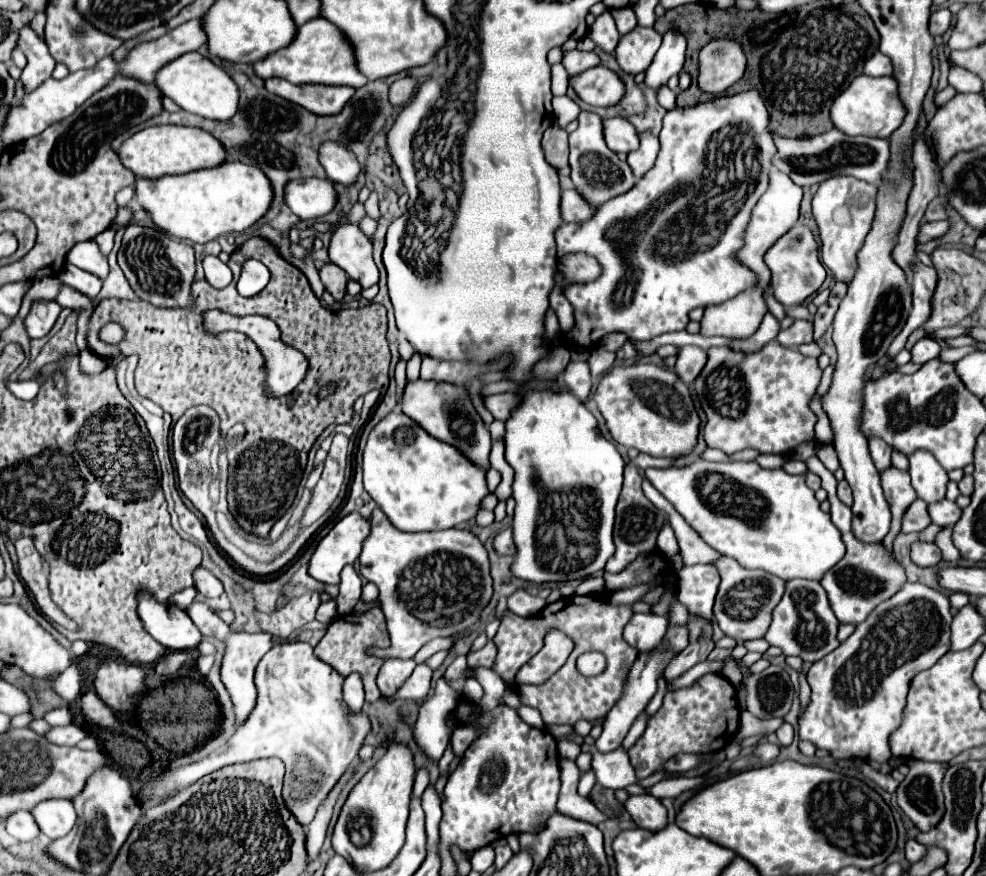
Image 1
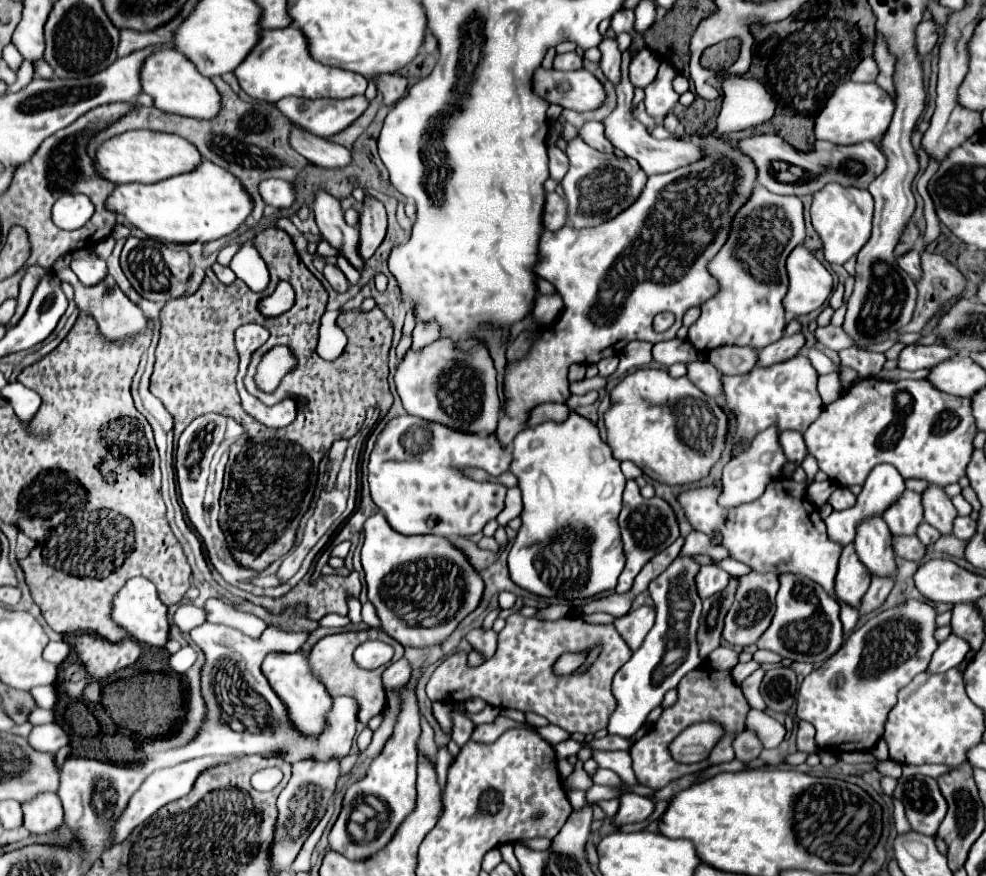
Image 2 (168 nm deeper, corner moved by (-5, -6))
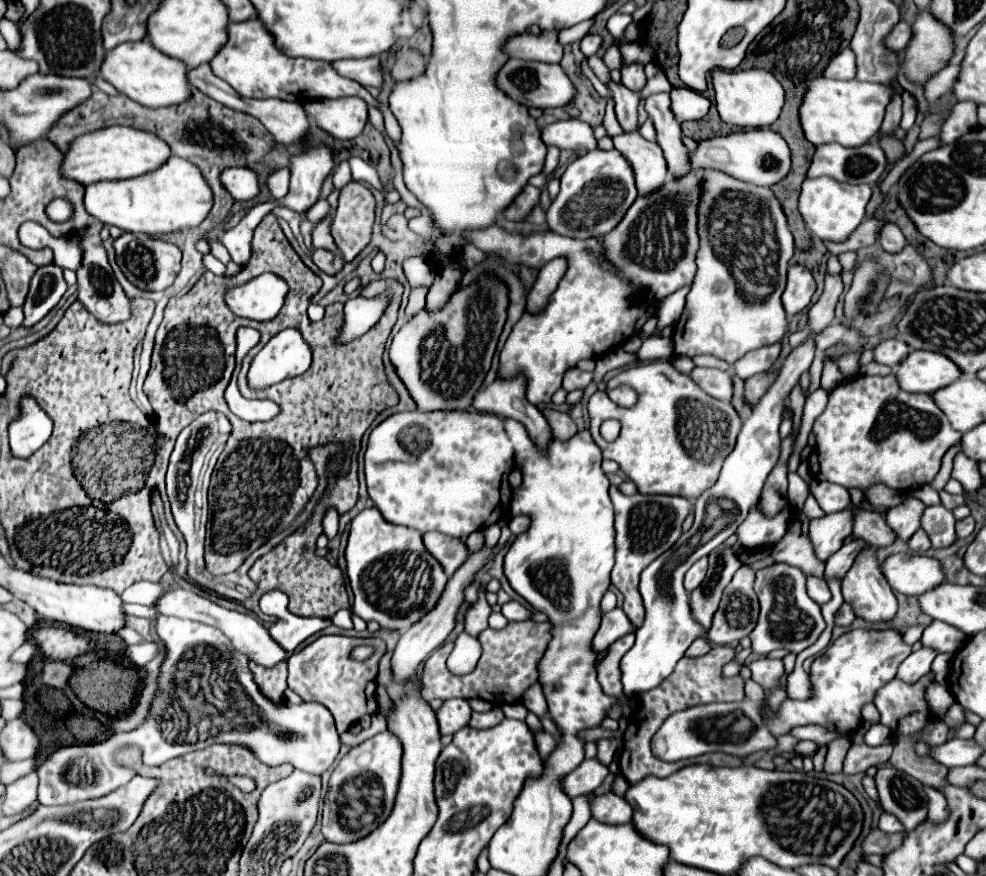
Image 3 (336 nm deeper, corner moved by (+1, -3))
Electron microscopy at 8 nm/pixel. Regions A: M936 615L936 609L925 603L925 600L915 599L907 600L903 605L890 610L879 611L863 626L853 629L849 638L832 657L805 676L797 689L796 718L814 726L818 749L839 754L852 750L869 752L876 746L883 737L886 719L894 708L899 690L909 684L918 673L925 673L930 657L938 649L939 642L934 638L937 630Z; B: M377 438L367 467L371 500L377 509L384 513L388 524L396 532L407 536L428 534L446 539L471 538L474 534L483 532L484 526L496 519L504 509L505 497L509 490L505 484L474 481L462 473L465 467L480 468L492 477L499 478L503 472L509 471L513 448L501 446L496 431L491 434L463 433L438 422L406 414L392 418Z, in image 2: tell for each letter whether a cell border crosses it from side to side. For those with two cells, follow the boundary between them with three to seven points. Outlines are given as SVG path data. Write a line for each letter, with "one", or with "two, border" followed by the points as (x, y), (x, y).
A: one
B: one

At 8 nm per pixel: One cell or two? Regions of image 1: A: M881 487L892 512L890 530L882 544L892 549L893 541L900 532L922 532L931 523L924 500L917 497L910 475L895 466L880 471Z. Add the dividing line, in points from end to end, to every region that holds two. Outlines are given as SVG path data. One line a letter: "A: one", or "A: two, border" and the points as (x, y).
A: two, border (917, 497), (904, 510), (900, 518), (900, 530)

